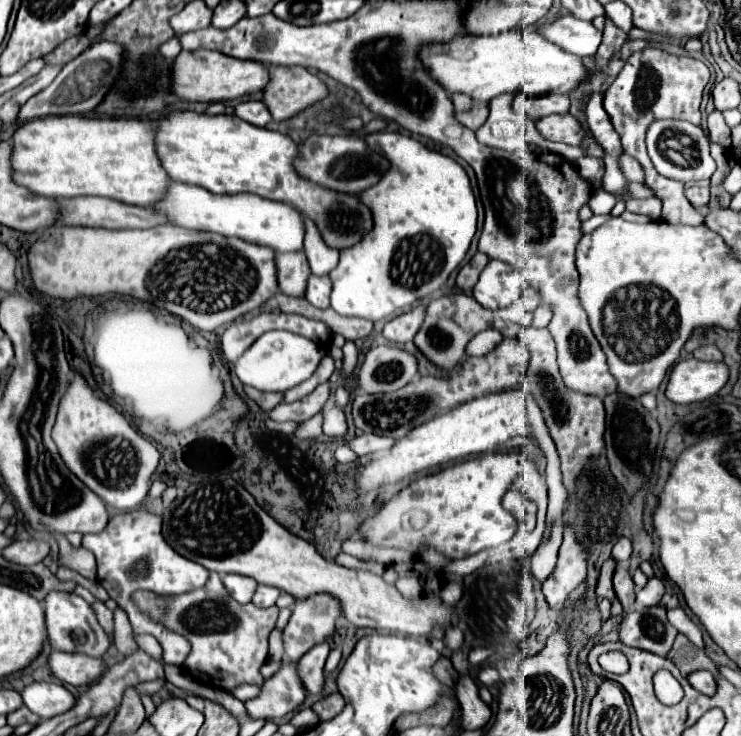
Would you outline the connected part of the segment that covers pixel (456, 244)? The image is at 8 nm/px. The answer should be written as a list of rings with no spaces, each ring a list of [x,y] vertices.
[[[378,131],[366,135],[370,147],[380,147],[380,153],[390,159],[392,171],[380,179],[380,185],[360,193],[374,215],[372,235],[366,235],[356,247],[340,253],[340,263],[330,271],[332,279],[332,309],[342,317],[362,317],[372,323],[390,317],[394,311],[408,309],[420,299],[430,297],[442,289],[450,273],[464,259],[474,233],[476,233],[476,201],[466,171],[450,157],[426,149],[420,141],[400,135]]]

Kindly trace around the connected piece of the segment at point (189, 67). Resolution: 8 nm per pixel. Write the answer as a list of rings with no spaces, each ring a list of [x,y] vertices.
[[[182,51],[176,57],[176,95],[186,101],[232,101],[256,91],[264,91],[270,83],[268,65],[250,59],[228,57],[218,51]]]

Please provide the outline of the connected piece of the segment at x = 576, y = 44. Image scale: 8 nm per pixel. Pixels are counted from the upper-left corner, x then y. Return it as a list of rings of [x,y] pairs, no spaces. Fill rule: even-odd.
[[[564,15],[556,21],[546,21],[536,27],[536,33],[542,33],[548,41],[564,47],[564,51],[588,57],[594,55],[602,43],[602,31],[596,29],[590,21]]]

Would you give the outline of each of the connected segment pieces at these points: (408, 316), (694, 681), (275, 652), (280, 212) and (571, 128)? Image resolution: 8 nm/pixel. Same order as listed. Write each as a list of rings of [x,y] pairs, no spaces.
[[[424,305],[414,307],[414,311],[408,311],[404,315],[398,315],[394,319],[390,319],[384,325],[382,335],[390,341],[390,343],[408,343],[414,339],[416,331],[420,329],[420,323],[424,319]]]
[[[694,671],[688,675],[688,683],[707,696],[713,696],[716,693],[717,685],[714,681],[714,675],[710,671]]]
[[[272,631],[270,633],[270,649],[268,649],[268,655],[270,655],[270,661],[282,661],[284,659],[280,631]]]
[[[172,183],[172,191],[164,203],[156,203],[158,211],[168,211],[172,215],[172,223],[188,229],[198,231],[214,231],[224,237],[238,237],[242,241],[270,247],[274,253],[290,253],[290,251],[302,251],[304,249],[304,221],[298,211],[292,211],[286,203],[272,203],[270,199],[260,199],[258,195],[234,195],[228,199],[228,195],[212,195],[210,191],[204,191],[202,187],[192,187],[186,183]]]
[[[548,115],[548,119],[540,119],[536,123],[538,133],[548,141],[560,141],[568,145],[582,145],[584,141],[584,127],[582,123],[568,115]]]

